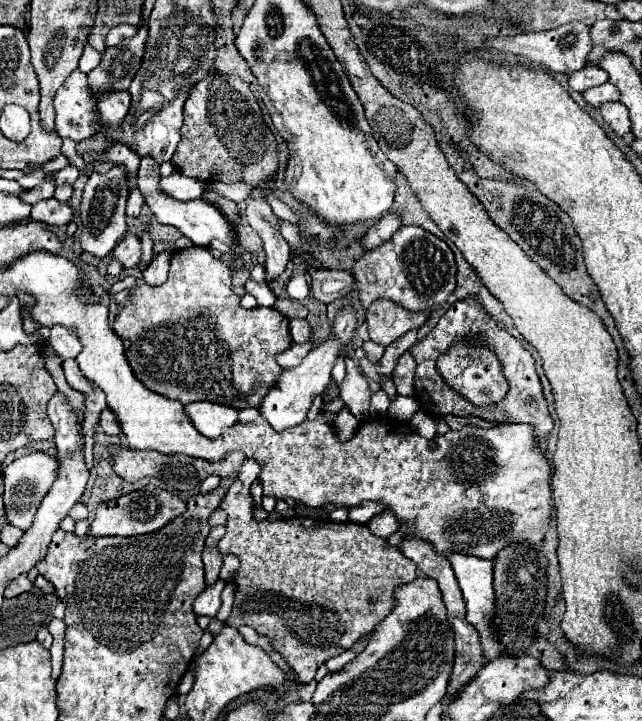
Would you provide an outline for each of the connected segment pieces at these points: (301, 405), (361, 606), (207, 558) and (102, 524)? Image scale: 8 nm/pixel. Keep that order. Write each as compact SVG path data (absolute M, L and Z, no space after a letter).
M346 306L340 310L340 314L334 320L334 328L332 328L332 336L318 348L312 348L308 352L308 356L304 358L302 364L298 364L296 368L284 368L280 378L276 380L276 386L272 386L272 390L268 390L268 394L264 396L264 402L258 406L260 414L268 420L268 424L274 430L286 430L292 428L296 424L300 424L302 420L306 420L306 412L312 404L312 400L322 394L322 390L326 388L326 384L330 382L330 372L332 366L336 362L336 358L340 356L340 348L346 346L352 340L354 330L358 328L358 318L352 306Z
M244 458L240 474L228 490L236 490L236 520L228 518L226 536L220 540L220 554L234 554L240 560L236 570L234 608L226 620L228 626L252 626L266 636L272 648L282 654L288 666L296 672L300 684L314 680L318 666L352 648L356 640L374 630L396 606L394 590L416 578L416 564L408 560L398 548L386 546L386 540L376 538L368 526L354 522L328 522L314 518L288 518L274 522L254 520L254 500L250 484L260 476L260 466Z
M216 526L210 530L210 536L206 538L204 550L202 550L202 562L204 562L204 578L208 578L208 586L212 586L218 580L220 568L222 568L222 556L216 552L218 540L224 536L222 526Z
M146 486L142 490L136 490L132 494L126 494L114 502L100 504L96 510L96 518L90 526L90 536L138 536L138 534L150 534L160 528L164 528L172 518L184 514L186 502L182 502L176 494Z

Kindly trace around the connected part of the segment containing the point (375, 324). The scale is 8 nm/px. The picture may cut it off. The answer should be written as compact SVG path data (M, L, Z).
M378 298L376 302L372 302L372 306L366 312L368 336L376 344L388 346L394 340L398 340L398 336L406 334L408 330L422 328L430 320L430 316L432 316L432 310L410 312L398 302Z

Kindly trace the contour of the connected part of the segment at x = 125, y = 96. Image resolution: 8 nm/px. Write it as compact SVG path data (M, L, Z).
M110 92L110 94L104 94L100 96L100 118L104 124L110 124L110 126L116 126L126 114L128 114L128 108L130 108L130 94L128 92Z

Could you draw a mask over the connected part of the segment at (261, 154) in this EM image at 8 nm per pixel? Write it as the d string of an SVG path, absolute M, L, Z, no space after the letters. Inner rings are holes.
M214 72L212 76L202 78L188 94L188 102L184 102L184 124L180 134L182 138L176 146L172 162L162 163L160 174L167 177L175 171L176 166L184 176L214 182L210 184L212 190L204 192L204 200L212 202L218 196L224 196L240 204L252 196L254 188L266 186L278 170L276 138L266 126L250 86L240 76Z

